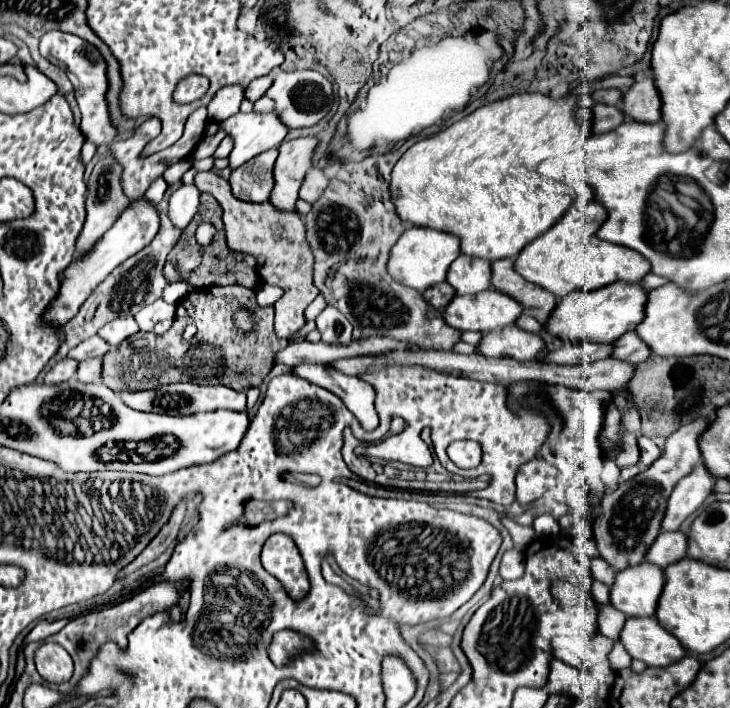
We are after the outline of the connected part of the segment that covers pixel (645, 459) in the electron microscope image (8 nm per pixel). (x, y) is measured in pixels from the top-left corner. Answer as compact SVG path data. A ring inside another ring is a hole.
M639 436L639 450L641 450L641 464L643 466L649 466L661 454L659 446L651 438L647 438L647 436Z

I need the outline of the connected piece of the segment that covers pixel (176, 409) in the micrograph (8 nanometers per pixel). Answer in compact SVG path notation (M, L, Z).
M167 384L163 388L155 388L155 390L143 390L143 392L121 392L119 394L121 400L135 408L135 410L143 410L143 412L155 412L155 414L169 414L169 416L189 416L189 414L197 414L197 412L213 412L219 408L225 410L237 410L243 412L247 410L247 398L243 392L235 392L227 386L197 386L197 384Z

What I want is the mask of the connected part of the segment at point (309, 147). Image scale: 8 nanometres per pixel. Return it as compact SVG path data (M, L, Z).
M295 138L285 140L279 146L279 156L275 162L273 178L275 188L269 196L269 204L281 212L295 210L297 192L305 178L305 172L311 168L311 152L317 144L317 138Z

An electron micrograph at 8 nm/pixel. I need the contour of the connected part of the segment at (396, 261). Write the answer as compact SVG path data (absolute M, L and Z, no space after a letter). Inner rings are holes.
M407 228L389 252L387 272L395 282L423 292L423 290L445 280L449 264L459 254L461 254L459 252L459 240L455 240L455 236L445 234L445 232L435 232L431 228Z

